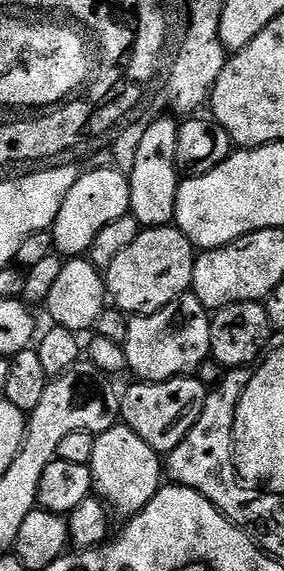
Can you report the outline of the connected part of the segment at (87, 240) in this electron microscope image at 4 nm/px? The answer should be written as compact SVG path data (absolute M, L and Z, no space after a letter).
M115 167L85 170L74 189L66 193L62 209L50 228L55 250L64 257L87 256L90 245L94 245L94 237L98 237L98 233L102 233L110 221L118 221L118 217L129 214L129 205L130 185L125 172Z

